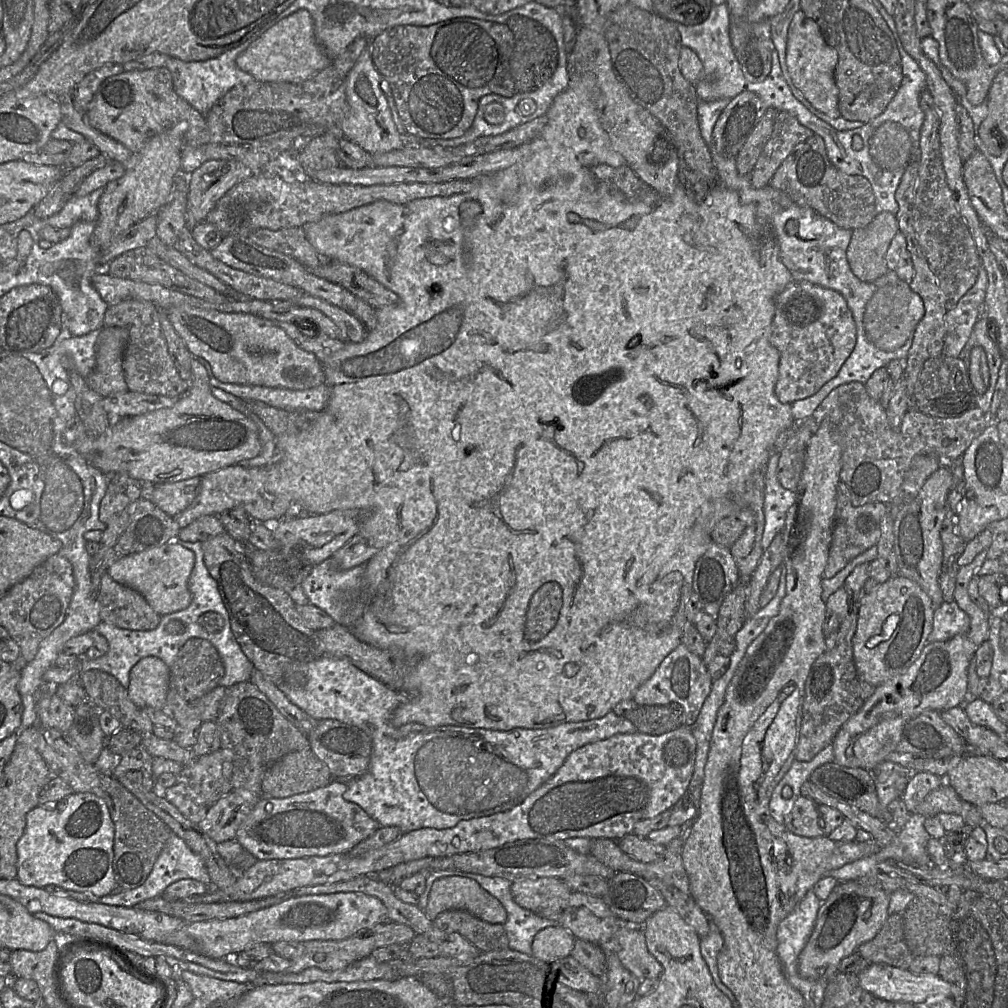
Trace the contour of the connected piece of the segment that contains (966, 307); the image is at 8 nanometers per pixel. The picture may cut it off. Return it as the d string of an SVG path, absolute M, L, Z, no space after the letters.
M980 266L976 283L960 298L955 308L948 310L945 315L943 354L960 357L974 325L980 318L980 307L985 301L987 286L987 272Z

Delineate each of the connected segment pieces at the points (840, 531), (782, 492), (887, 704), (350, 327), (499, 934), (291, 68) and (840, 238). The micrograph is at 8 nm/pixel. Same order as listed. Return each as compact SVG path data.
M839 481L832 541L827 565L823 571L823 578L832 578L851 560L872 546L877 545L881 536L881 520L889 511L889 504L882 502L869 502L860 506L854 506L847 485L843 481Z
M773 452L764 477L765 492L763 511L765 525L762 536L764 550L784 527L787 511L796 501L796 493L784 488L777 478L777 466L781 452Z
M984 550L972 562L960 567L956 576L954 600L970 617L969 631L966 634L956 635L947 641L928 642L920 656L904 674L894 677L876 687L871 697L841 726L834 737L832 742L834 762L842 766L860 767L872 771L878 764L886 761L888 754L896 751L903 734L904 726L909 720L926 710L942 712L956 706L963 706L968 687L967 672L969 664L974 658L980 644L988 640L989 636L989 617L971 600L968 593L968 585L971 579L976 575L977 570L980 569L986 559L987 550Z
M303 293L295 299L286 301L321 311L338 326L341 331L340 340L344 341L344 343L359 343L364 340L368 332L364 325L349 311L307 293Z
M446 910L437 915L433 925L445 933L458 933L481 952L508 949L503 924L491 924L464 910Z
M304 9L297 10L273 24L236 58L236 65L239 69L251 74L256 81L262 82L301 83L328 67L330 64L331 59L316 39L314 21L309 12Z
M714 154L718 183L737 191L743 203L753 204L757 216L773 225L780 260L793 279L806 280L839 292L845 298L856 324L855 347L837 375L814 395L791 404L794 419L805 420L812 416L834 388L854 381L865 384L875 370L886 367L894 359L905 360L915 329L924 316L924 304L922 298L912 291L909 283L901 280L892 270L888 269L887 273L872 282L858 279L847 259L847 248L853 230L840 228L812 208L797 205L785 192L769 184L760 189L753 188L749 178L739 175L735 166L721 157L723 156Z

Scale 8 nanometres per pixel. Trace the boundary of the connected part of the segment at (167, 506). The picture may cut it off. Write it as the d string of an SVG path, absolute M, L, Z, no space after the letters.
M201 477L173 483L140 483L141 497L148 499L169 516L175 518L195 499Z

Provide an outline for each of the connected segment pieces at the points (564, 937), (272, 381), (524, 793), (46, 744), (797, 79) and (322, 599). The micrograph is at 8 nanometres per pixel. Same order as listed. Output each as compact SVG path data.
M560 925L546 927L533 937L531 956L550 964L567 958L575 942L574 936Z
M190 305L175 306L166 311L169 321L195 358L206 360L212 375L223 383L306 390L325 383L322 364L313 353L301 349L287 333L270 320L251 313L227 313Z
M327 655L290 667L276 686L294 705L314 719L339 720L362 729L370 736L372 752L368 769L347 783L343 798L359 805L380 827L395 826L402 833L426 827L451 828L461 820L510 810L549 780L574 750L616 734L638 732L633 723L613 711L601 718L543 729L497 731L463 726L427 727L419 723L394 727L391 715L406 700L405 692L389 688L346 660Z
M40 727L38 752L52 774L69 784L74 793L91 793L105 801L114 824L113 872L117 890L132 890L141 886L150 875L172 832L117 779L101 773L94 764L84 761L69 743L67 733L55 728Z
M797 11L788 28L786 52L788 72L795 87L812 106L831 118L841 116L838 107L838 88L834 80L837 63L838 53L826 43L819 25L803 11Z
M330 557L312 569L301 583L301 588L309 604L325 611L333 618L335 623L351 629L359 620L365 607L365 597L361 597L361 584L364 573L365 564L348 570L339 570L334 557Z

